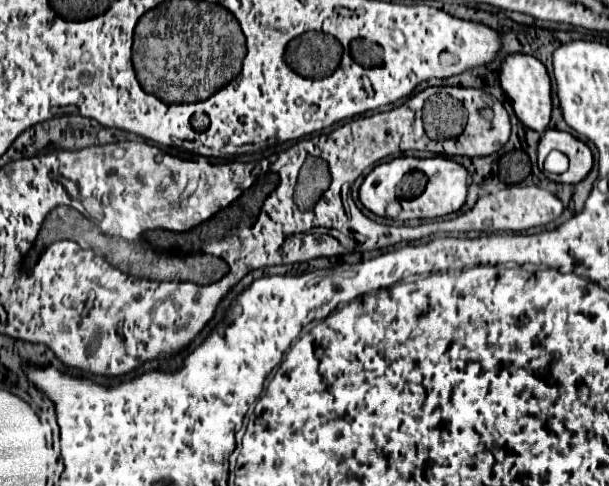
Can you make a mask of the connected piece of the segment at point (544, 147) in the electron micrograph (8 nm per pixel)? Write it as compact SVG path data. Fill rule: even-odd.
M551 128L543 132L543 136L541 136L541 140L539 140L539 168L541 168L541 172L545 172L553 182L577 184L577 182L581 182L581 180L591 172L591 166L593 166L593 154L591 154L591 150L589 150L587 144L583 144L581 140L577 140L577 138L571 136L569 132L559 132L559 130L551 130ZM551 150L559 150L559 152L563 152L563 154L569 158L569 170L567 170L567 172L563 172L563 174L549 174L549 172L545 172L543 162L545 162L545 158L549 156Z

